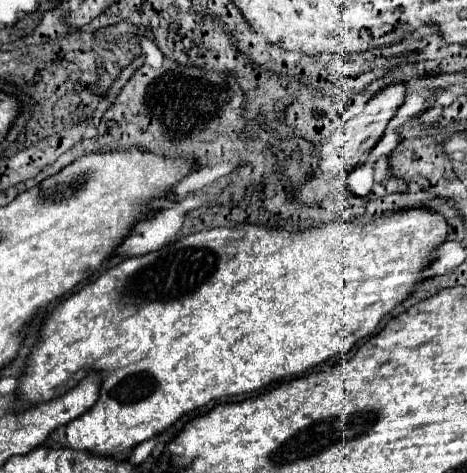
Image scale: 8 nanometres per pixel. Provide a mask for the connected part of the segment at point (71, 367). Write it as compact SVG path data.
M414 208L408 212L378 216L370 224L332 222L332 224L324 224L322 228L312 228L312 230L298 232L298 234L292 234L286 230L272 230L266 226L256 226L256 224L240 224L238 228L212 228L212 230L202 230L198 234L190 234L180 240L174 240L162 250L156 250L144 256L126 258L120 264L102 272L98 280L86 284L84 288L68 296L46 316L44 326L40 330L40 340L30 350L28 360L26 360L26 370L18 378L18 388L16 388L18 410L62 396L64 392L72 390L82 378L96 372L100 374L100 380L102 380L102 386L100 386L102 390L100 390L96 404L90 410L86 410L82 416L72 420L66 426L66 432L58 442L48 440L48 444L54 444L54 448L86 448L86 452L98 452L98 456L118 456L122 454L122 450L130 450L142 444L144 440L150 440L156 434L164 432L186 412L202 408L210 400L260 390L280 378L300 376L306 370L328 360L330 356L348 352L358 340L370 336L380 324L382 316L392 312L398 304L402 304L410 296L410 292L420 284L420 272L430 264L430 254L436 250L436 246L440 246L446 240L446 234L448 234L448 222L442 218L442 214L430 212L426 208Z

